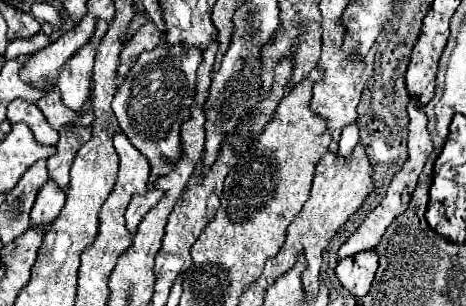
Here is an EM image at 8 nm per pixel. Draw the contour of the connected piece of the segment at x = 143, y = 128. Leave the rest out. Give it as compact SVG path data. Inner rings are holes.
M162 37L156 49L140 53L136 65L124 77L124 83L118 85L112 101L114 115L130 143L148 159L150 179L168 173L168 169L172 169L170 165L176 165L176 159L182 157L180 127L190 117L190 105L196 95L196 69L200 61L202 49L168 45L166 37Z

